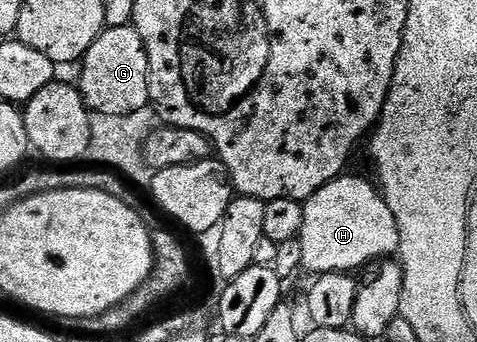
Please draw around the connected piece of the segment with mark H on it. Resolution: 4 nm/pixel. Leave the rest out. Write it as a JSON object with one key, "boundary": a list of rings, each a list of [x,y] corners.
{"boundary":[[[345,173],[339,179],[328,182],[323,191],[314,193],[303,200],[304,216],[298,245],[302,249],[302,263],[305,272],[312,271],[316,275],[325,275],[331,271],[356,273],[369,265],[387,260],[400,250],[398,237],[398,221],[394,221],[394,213],[390,213],[390,205],[375,182],[367,183],[356,175]]]}

